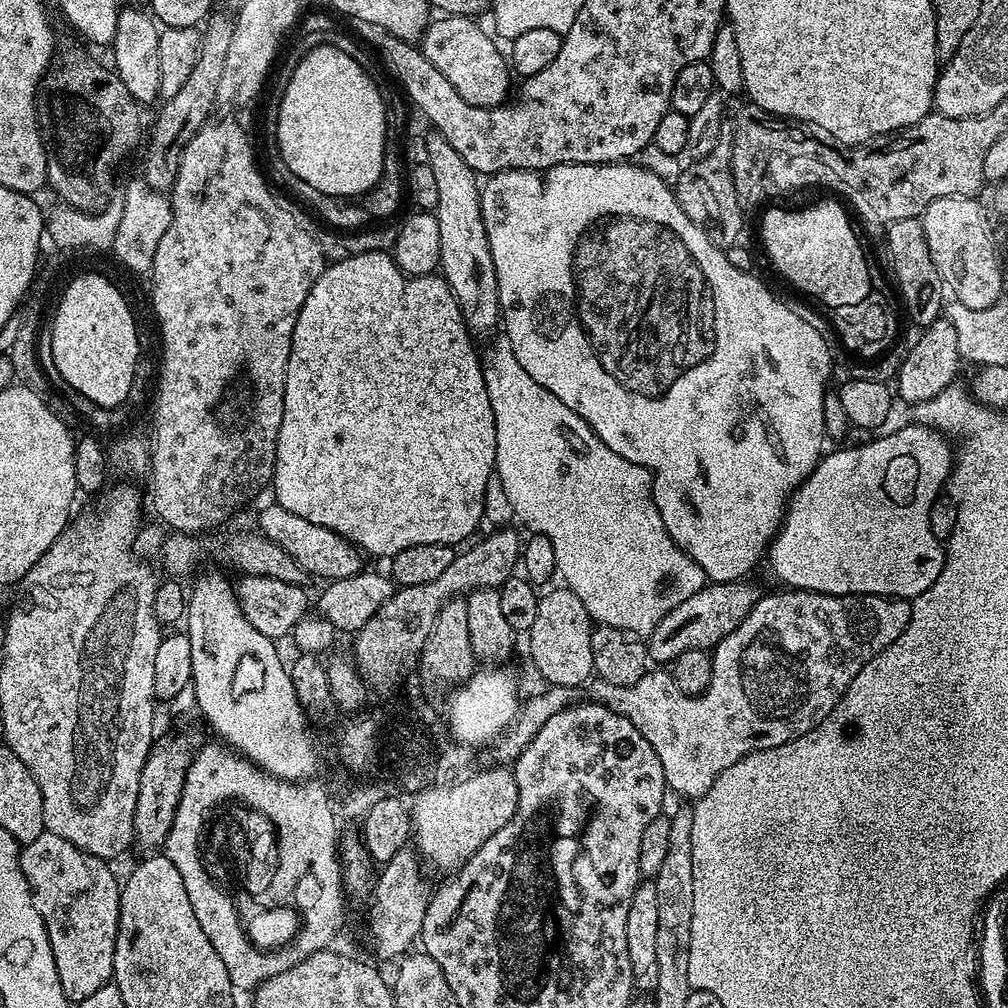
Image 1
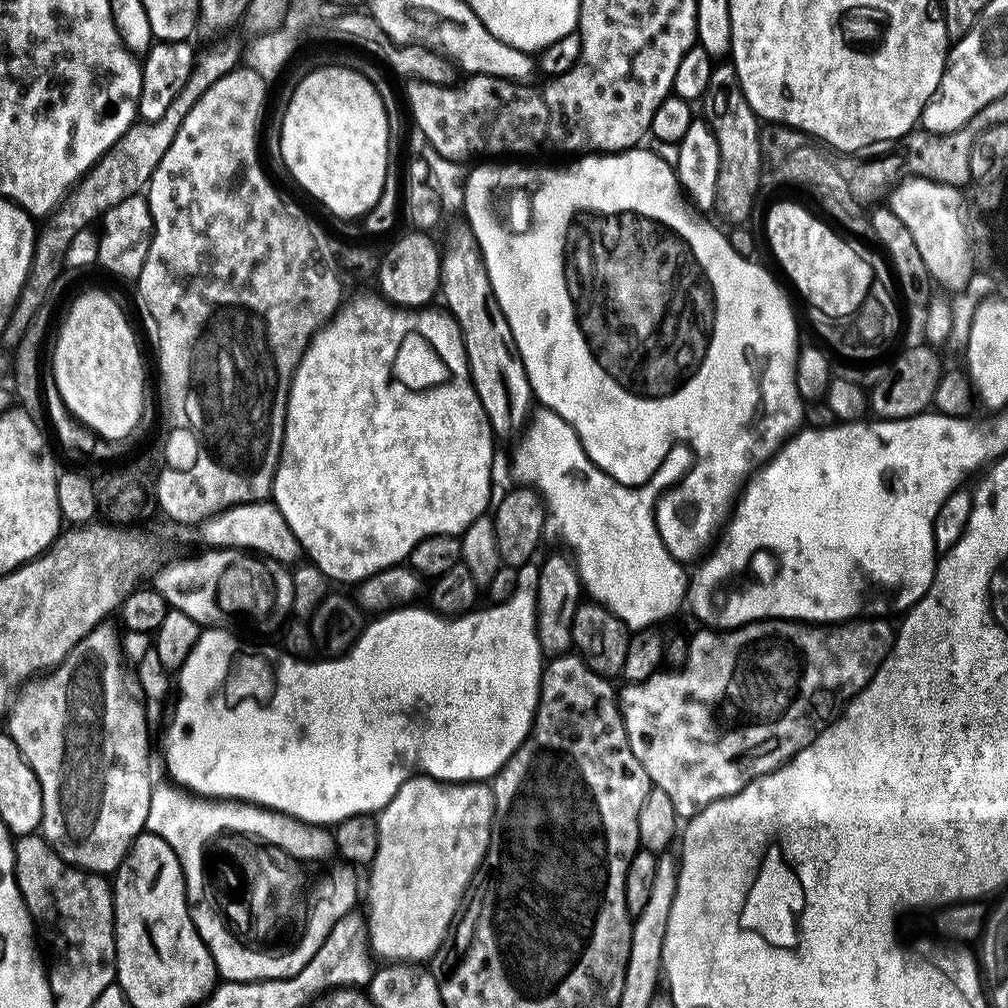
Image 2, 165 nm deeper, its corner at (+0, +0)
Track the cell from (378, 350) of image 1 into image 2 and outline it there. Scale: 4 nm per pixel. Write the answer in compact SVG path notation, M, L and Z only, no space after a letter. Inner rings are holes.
M360 292L349 300L347 297L332 319L312 336L311 342L306 346L290 386L282 450L270 497L282 518L286 518L286 526L290 526L294 538L298 538L307 559L318 570L322 570L329 581L336 583L337 580L338 583L349 586L355 586L387 568L403 565L418 542L431 536L460 536L479 516L485 515L493 503L492 459L496 456L498 443L486 410L482 408L482 402L474 390L466 346L462 342L462 330L452 313L443 307L436 308L437 306L402 309L385 300L383 295L373 292Z

